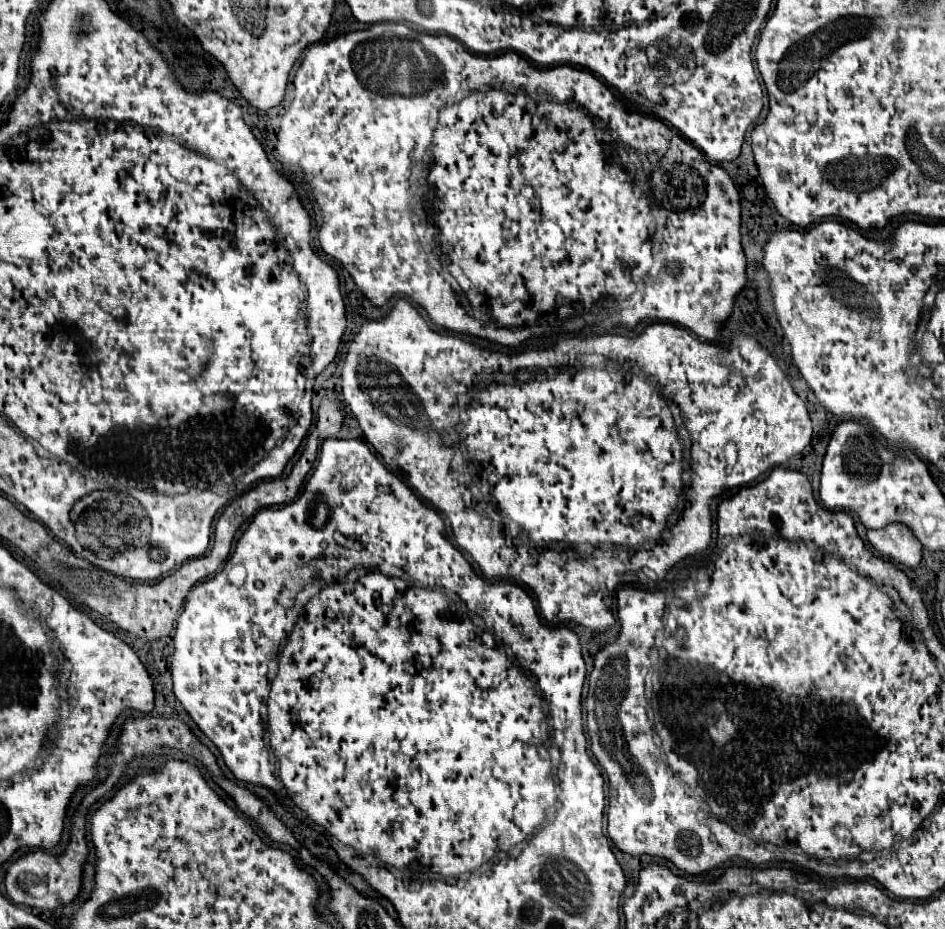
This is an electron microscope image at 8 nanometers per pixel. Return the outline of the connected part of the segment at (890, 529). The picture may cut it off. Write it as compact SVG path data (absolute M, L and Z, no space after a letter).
M890 523L882 529L870 529L868 541L882 557L898 561L902 565L916 567L922 559L922 545L916 539L914 531L904 523Z

